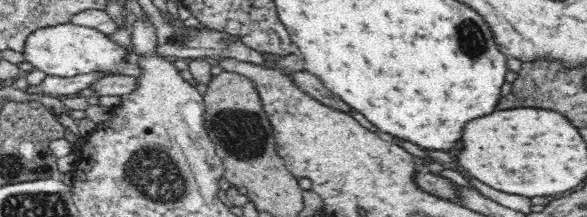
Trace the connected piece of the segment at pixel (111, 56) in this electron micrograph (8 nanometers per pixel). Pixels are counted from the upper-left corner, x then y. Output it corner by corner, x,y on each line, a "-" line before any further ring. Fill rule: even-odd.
73,23
59,24
51,27
43,27
33,31
25,39
25,49
22,53
25,61
29,61
36,69
40,69
46,75
57,77
75,77
83,73
102,73
102,75
123,74
138,77
141,73
136,63
127,60
131,51
109,38
105,32
95,28
73,25

